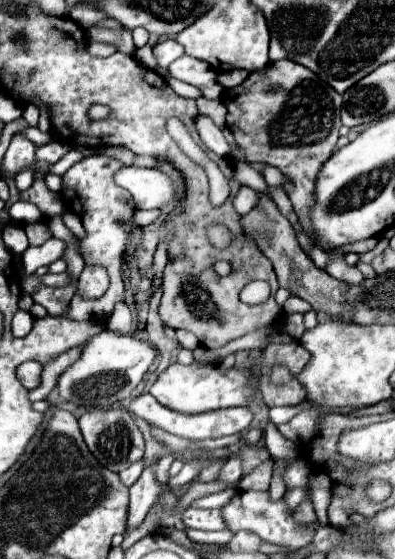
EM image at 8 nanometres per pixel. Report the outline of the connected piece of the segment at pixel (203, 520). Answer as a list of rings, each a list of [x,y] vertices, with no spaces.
[[[186,508],[182,520],[188,528],[198,530],[224,530],[224,522],[220,510],[204,510],[204,508]]]

